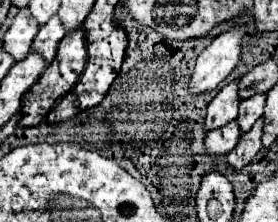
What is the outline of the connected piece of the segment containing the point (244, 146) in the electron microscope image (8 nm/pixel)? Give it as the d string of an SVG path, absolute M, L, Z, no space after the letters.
M262 118L252 126L250 132L242 134L238 144L234 146L234 150L226 156L228 160L228 166L232 170L242 170L246 164L250 164L254 160L254 156L260 152L262 144L260 144L260 138L262 138Z

